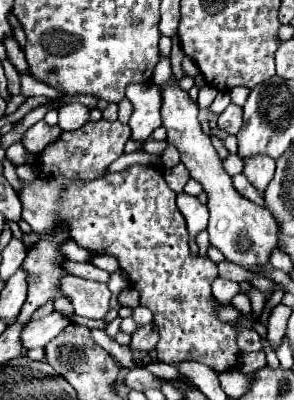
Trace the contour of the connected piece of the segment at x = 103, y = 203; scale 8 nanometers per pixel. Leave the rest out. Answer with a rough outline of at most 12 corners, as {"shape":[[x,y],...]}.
{"shape":[[159,167],[19,179],[23,219],[119,259],[161,363],[237,365],[217,265]]}

